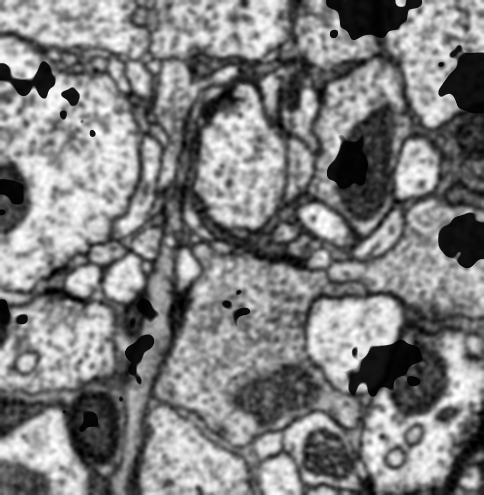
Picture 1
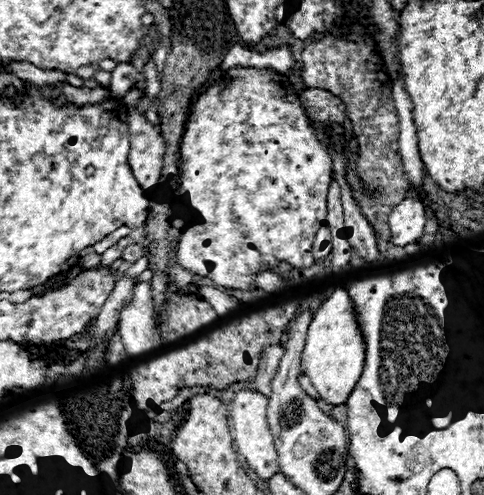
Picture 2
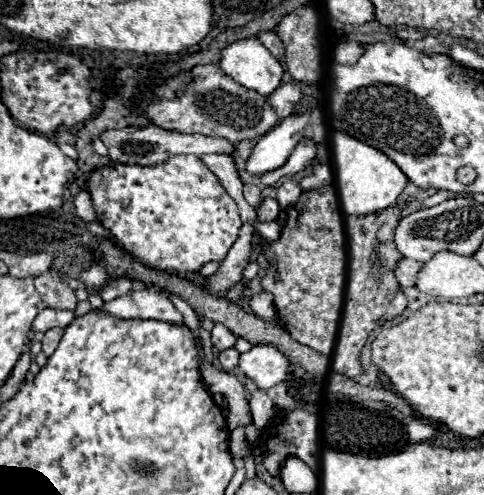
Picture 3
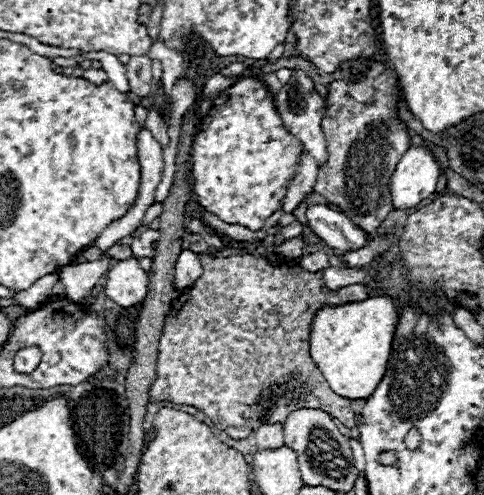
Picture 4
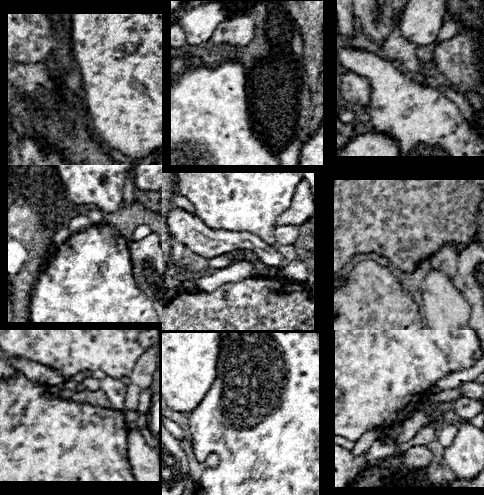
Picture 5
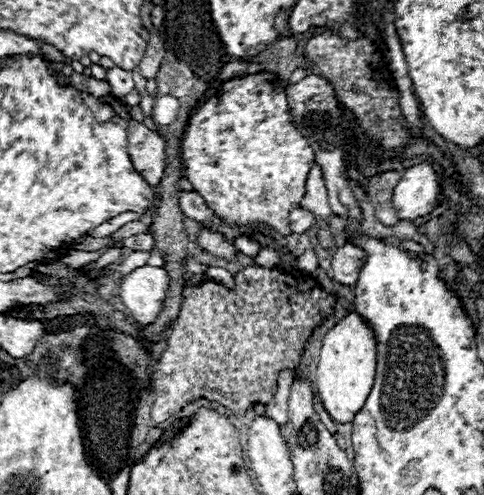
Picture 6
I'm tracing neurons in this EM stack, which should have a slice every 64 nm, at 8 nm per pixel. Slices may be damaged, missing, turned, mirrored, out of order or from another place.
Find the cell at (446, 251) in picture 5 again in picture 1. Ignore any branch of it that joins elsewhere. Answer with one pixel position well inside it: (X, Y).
(271, 444)

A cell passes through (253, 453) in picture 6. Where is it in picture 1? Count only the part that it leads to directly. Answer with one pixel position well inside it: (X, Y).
(279, 479)

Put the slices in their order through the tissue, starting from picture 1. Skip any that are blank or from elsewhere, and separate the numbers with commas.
1, 4, 3, 5, 6, 2

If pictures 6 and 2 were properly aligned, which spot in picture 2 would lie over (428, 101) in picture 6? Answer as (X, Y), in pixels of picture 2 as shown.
(423, 128)

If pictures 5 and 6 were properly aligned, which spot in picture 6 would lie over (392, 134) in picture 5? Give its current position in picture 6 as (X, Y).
(378, 314)

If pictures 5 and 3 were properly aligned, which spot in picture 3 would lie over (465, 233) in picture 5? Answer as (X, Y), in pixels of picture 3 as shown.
(373, 240)

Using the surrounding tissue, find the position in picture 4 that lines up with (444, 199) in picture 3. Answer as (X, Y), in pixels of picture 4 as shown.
(350, 443)

